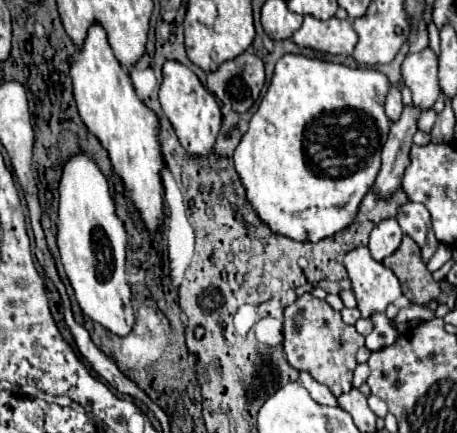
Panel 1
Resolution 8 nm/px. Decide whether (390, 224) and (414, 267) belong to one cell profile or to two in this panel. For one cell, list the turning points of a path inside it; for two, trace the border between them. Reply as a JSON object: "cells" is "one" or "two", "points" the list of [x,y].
{"cells":"two","points":[[382,263],[382,260],[384,260],[384,258],[391,256],[392,254],[394,254],[394,252],[396,252],[396,250],[398,250],[405,235]]}

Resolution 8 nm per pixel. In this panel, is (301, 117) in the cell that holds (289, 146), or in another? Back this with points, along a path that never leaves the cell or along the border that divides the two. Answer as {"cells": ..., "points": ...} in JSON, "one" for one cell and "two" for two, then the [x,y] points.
{"cells":"one","points":[[289,128]]}

